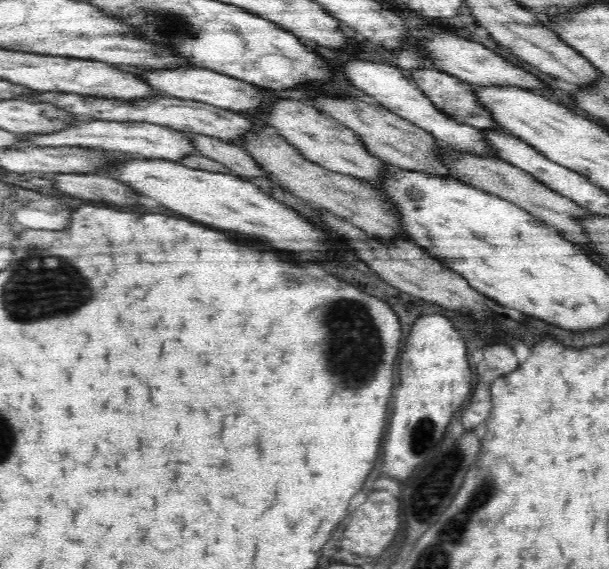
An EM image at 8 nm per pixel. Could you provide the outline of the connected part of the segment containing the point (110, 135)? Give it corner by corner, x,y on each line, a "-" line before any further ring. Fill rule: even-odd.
80,118
80,121
64,130
56,130
52,134
20,134
23,144
32,147
61,147
75,146
90,148
102,148
104,150
130,152
134,156
142,158
166,159
180,161
184,156
194,155
194,141
188,134
174,130
169,126
152,124
149,122
108,122
96,121
89,118

